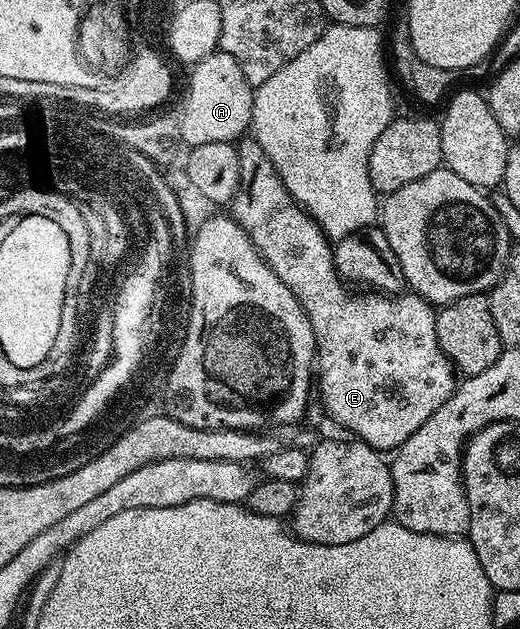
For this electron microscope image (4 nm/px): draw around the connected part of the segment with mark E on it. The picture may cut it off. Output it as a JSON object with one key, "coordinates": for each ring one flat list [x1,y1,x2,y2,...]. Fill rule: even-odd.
{"coordinates":[[243,139,238,142,237,148,239,162,241,163,241,179,239,180,239,190,233,202,233,216,238,225,246,231,251,241,254,242,259,253,267,260,267,265,281,279,281,283,285,283,285,287,289,287,289,291,293,291,293,295,307,313,307,318,313,327,317,350,317,389,318,392,319,389,323,392,323,405,327,408,328,415,341,428,348,429,351,432,348,434,352,438,363,441,369,447,380,451,388,451,387,449,391,449,390,451,398,450,399,446,405,443,405,439,409,439,409,435,413,435,413,431,417,431,417,427,421,427,421,423,425,423,425,419,429,419,429,415,433,415,433,411,437,411,437,407,441,407,441,403,445,403,445,399,449,399,449,395,455,393,457,370,445,355,445,351,441,349,441,343,437,343,436,310,431,302,425,300,414,291,404,291,398,295,388,295,378,291,353,291,352,286,344,281,343,276,337,271,332,242,327,234,323,232,323,228,295,202,293,195,289,195,289,191,273,163,273,159,269,159,269,155,265,155,265,147,261,147,261,143,257,140]]}

